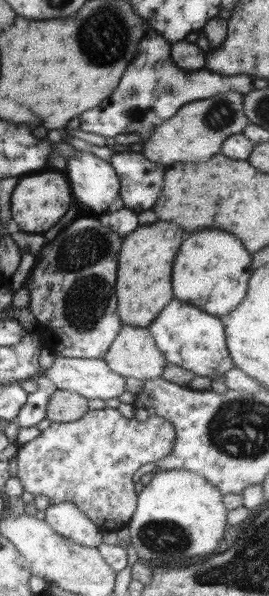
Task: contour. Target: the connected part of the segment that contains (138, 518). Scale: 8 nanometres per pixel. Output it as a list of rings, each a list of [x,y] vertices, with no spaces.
[[[160,470],[155,472],[152,481],[138,495],[136,509],[127,525],[129,543],[132,543],[139,560],[150,567],[179,567],[200,558],[216,556],[220,541],[226,533],[228,510],[223,503],[223,494],[205,477],[187,470]]]

